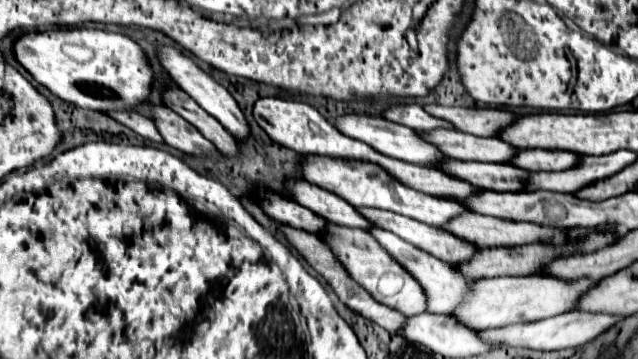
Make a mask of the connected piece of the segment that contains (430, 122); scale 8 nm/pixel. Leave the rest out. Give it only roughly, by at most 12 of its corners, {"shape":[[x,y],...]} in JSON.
{"shape":[[394,105],[382,117],[416,131],[454,129],[420,105]]}

